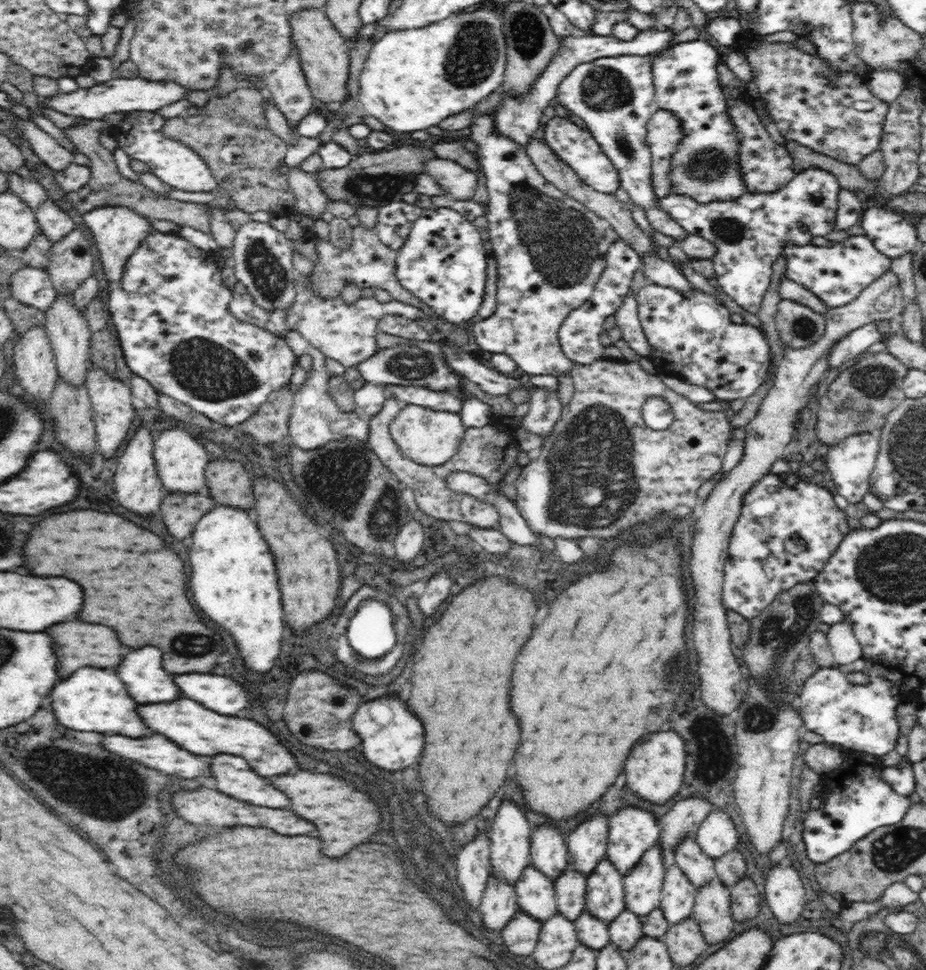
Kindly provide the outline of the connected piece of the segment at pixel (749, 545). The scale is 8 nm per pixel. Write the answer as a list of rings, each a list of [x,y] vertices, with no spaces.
[[[793,472],[766,474],[748,488],[728,544],[722,592],[726,609],[738,612],[738,615],[750,620],[762,614],[782,592],[796,584],[813,580],[850,530],[847,515],[845,511],[838,509],[833,495],[832,489],[823,487],[814,480],[799,477]]]

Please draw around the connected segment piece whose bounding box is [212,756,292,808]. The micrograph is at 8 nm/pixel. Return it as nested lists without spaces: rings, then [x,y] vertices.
[[[212,756],[216,760],[216,784],[218,790],[256,804],[256,806],[268,806],[268,808],[288,808],[292,802],[284,792],[268,784],[264,778],[260,778],[244,758],[240,756]]]

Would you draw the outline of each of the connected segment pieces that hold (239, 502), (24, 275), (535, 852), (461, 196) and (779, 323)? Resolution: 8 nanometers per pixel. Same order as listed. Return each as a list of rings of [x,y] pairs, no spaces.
[[[212,458],[207,466],[204,492],[210,493],[218,505],[254,508],[252,478],[236,460]]]
[[[24,266],[11,276],[8,285],[12,297],[44,312],[57,297],[47,269]]]
[[[538,826],[532,833],[532,862],[553,882],[566,868],[570,868],[566,835],[556,826]]]
[[[426,160],[426,174],[456,200],[465,201],[471,199],[478,186],[478,176],[475,172],[466,170],[455,161]]]
[[[782,299],[778,303],[775,325],[784,344],[802,348],[821,337],[825,318],[806,305]]]

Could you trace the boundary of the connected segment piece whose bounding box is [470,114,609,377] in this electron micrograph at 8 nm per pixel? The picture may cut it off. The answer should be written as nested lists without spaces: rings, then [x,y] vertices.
[[[496,114],[475,119],[470,139],[480,149],[479,159],[489,193],[488,209],[485,212],[490,224],[487,229],[490,237],[487,247],[498,263],[497,304],[492,316],[482,318],[478,324],[470,326],[470,333],[482,351],[507,354],[523,372],[533,377],[569,375],[569,370],[576,362],[566,358],[558,338],[559,328],[570,312],[588,303],[596,282],[606,268],[606,248],[609,244],[603,233],[605,223],[580,201],[547,182],[527,156],[525,146],[499,133],[492,116]]]

